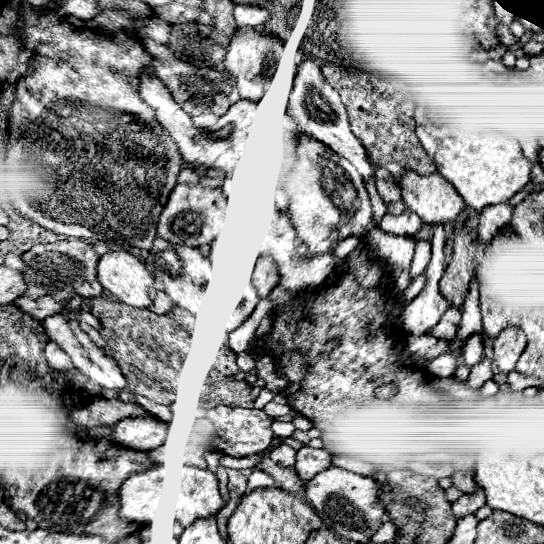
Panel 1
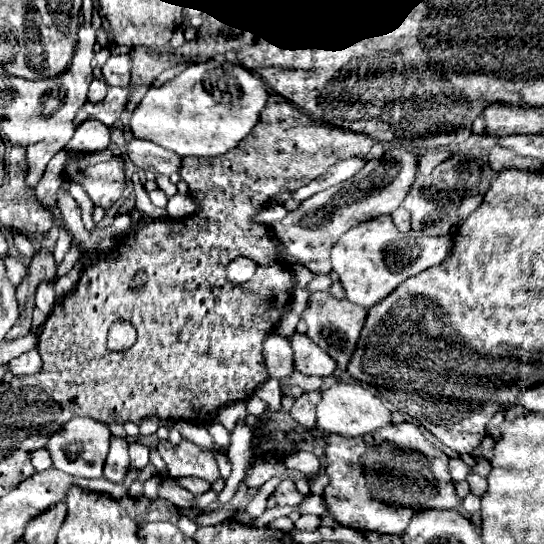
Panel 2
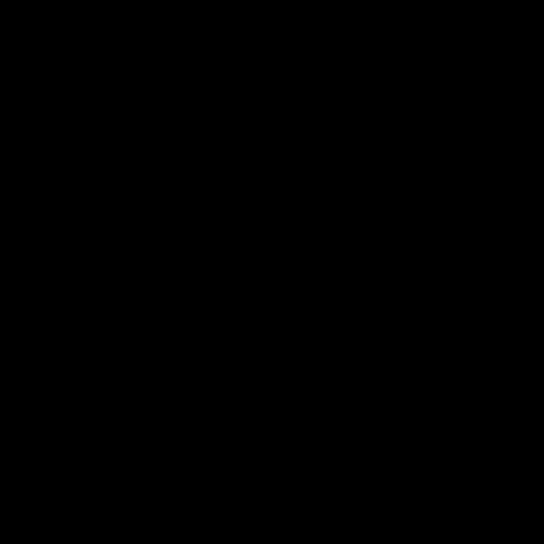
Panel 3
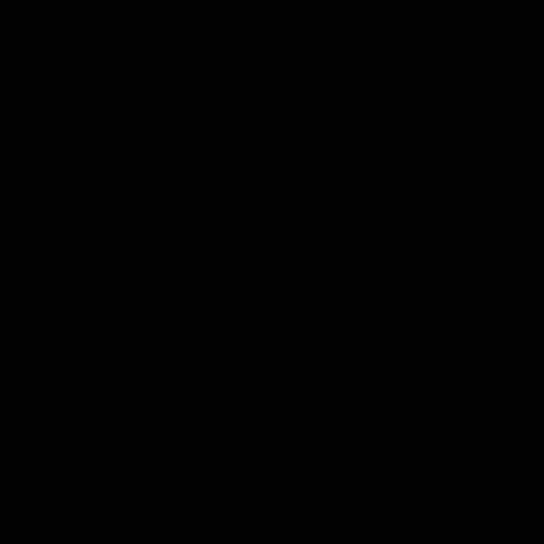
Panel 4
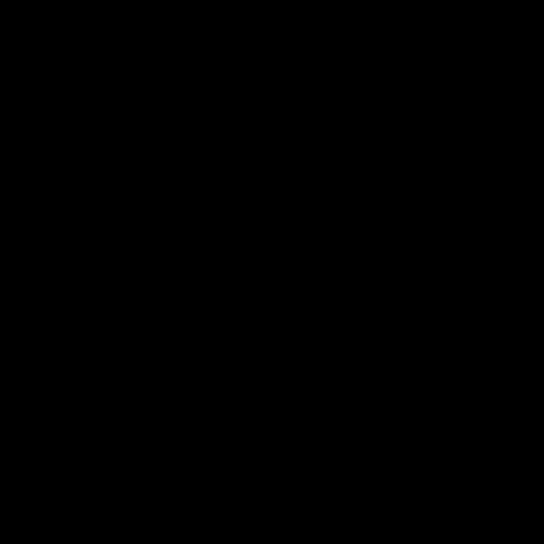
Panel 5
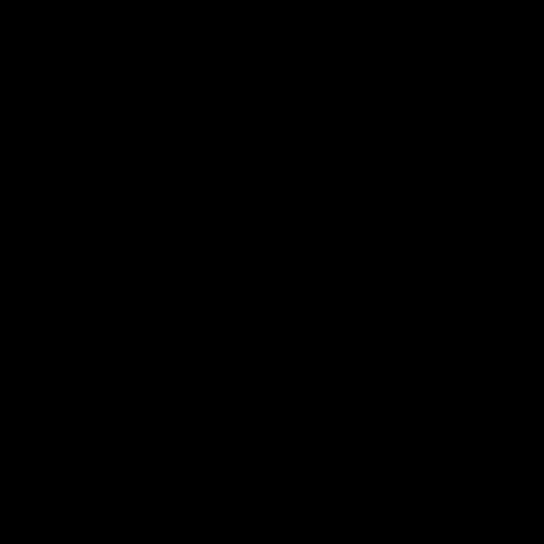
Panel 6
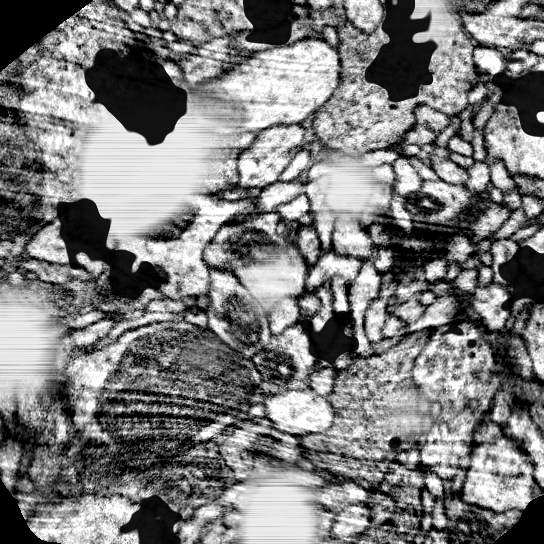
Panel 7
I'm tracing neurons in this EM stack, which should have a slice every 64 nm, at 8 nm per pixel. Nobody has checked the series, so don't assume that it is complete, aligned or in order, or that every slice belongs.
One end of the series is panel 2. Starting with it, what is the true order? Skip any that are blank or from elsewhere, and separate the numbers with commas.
2, 1, 7

